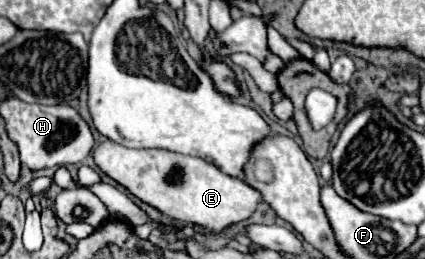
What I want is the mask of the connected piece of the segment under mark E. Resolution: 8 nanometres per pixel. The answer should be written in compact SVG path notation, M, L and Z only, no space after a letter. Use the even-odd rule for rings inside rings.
M110 140L98 144L92 156L102 172L132 192L138 200L154 206L164 218L202 226L208 234L220 234L232 224L246 222L262 202L262 194L256 188L248 186L244 180L224 174L202 158L190 158L160 148L134 150ZM170 170L180 170L180 184L166 182L166 174L170 174Z

